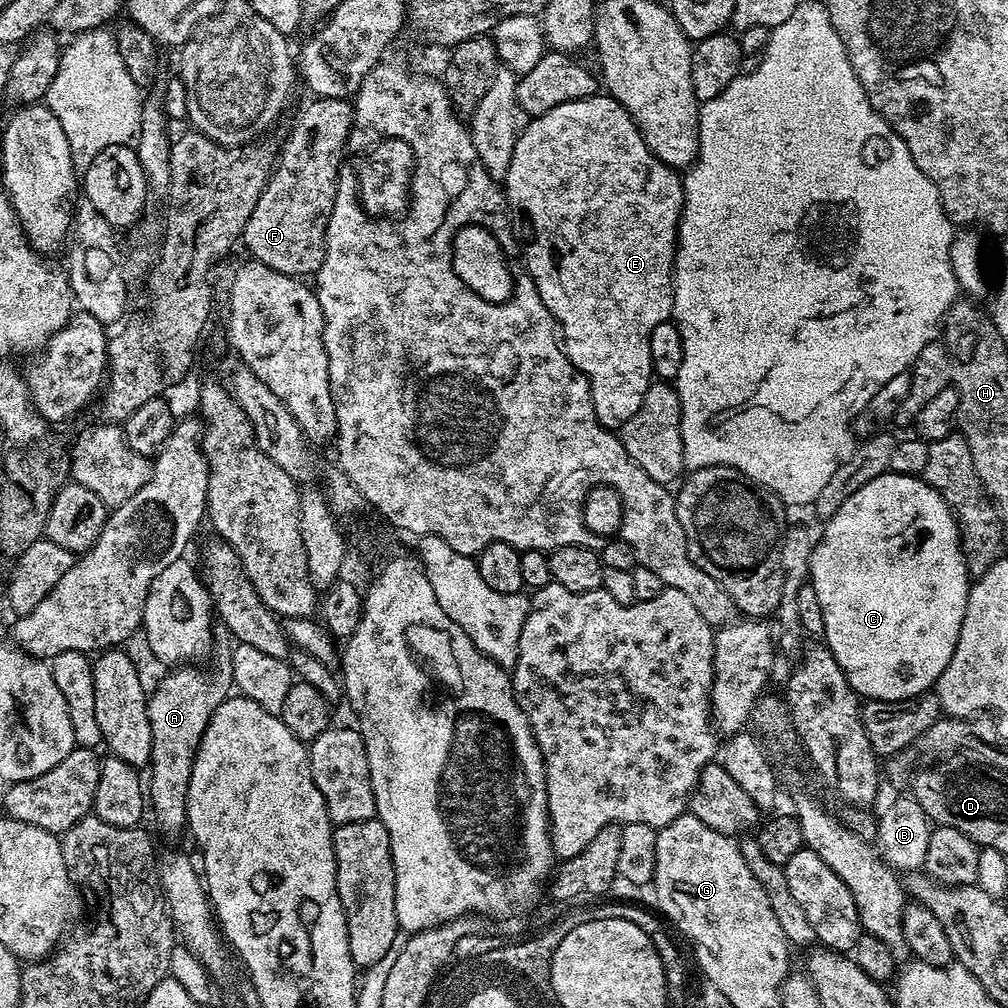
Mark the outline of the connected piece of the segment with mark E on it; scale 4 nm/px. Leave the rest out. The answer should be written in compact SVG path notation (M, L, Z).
M597 94L585 100L566 102L562 106L554 106L546 114L529 119L514 146L510 168L502 181L502 187L513 209L528 215L532 223L532 241L522 249L524 265L528 267L530 278L550 314L556 319L562 333L562 347L569 362L588 378L592 391L592 401L596 411L596 419L609 430L623 428L625 422L638 414L638 406L642 406L642 398L649 384L653 383L652 363L650 362L650 334L654 326L666 322L672 316L672 270L676 259L676 242L680 227L680 212L684 208L684 186L682 176L675 168L668 168L651 152L630 118L630 114L617 100L607 94Z

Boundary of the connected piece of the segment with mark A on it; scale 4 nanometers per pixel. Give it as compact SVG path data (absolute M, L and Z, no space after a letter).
M217 639L214 644L214 651L211 653L210 661L212 665L209 668L200 668L204 666L176 666L171 669L169 676L164 676L156 684L156 689L151 689L148 698L148 717L150 718L150 734L152 735L152 762L150 771L146 776L146 800L150 805L150 816L156 819L156 824L160 827L160 832L164 836L176 836L181 831L185 831L188 823L188 783L190 782L190 774L194 770L194 758L196 757L196 748L200 745L202 734L206 730L206 726L210 722L210 718L214 714L214 710L218 710L218 706L222 706L222 702L228 699L230 693L233 691L234 685L232 683L232 653L230 651L230 644L227 639Z

